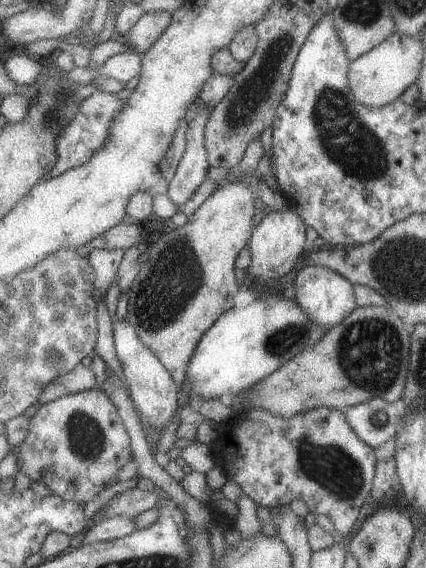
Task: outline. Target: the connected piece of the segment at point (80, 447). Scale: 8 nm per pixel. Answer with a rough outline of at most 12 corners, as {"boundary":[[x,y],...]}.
{"boundary":[[95,388],[41,404],[19,471],[85,506],[134,458]]}

